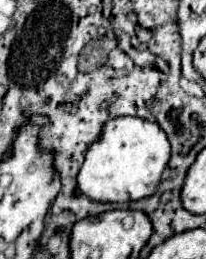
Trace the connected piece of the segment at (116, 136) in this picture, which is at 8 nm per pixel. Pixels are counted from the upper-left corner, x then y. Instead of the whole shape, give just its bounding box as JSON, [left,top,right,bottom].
[77,115,171,203]

